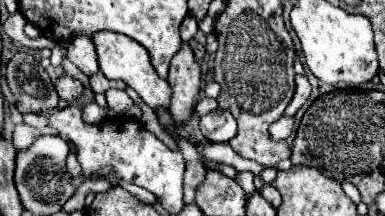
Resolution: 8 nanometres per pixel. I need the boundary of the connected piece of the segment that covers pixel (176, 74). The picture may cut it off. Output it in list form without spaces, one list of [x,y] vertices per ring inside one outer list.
[[[182,43],[180,51],[172,57],[168,83],[172,89],[170,113],[176,123],[186,123],[192,115],[192,109],[198,99],[198,91],[202,85],[202,71],[194,59],[190,43]]]

